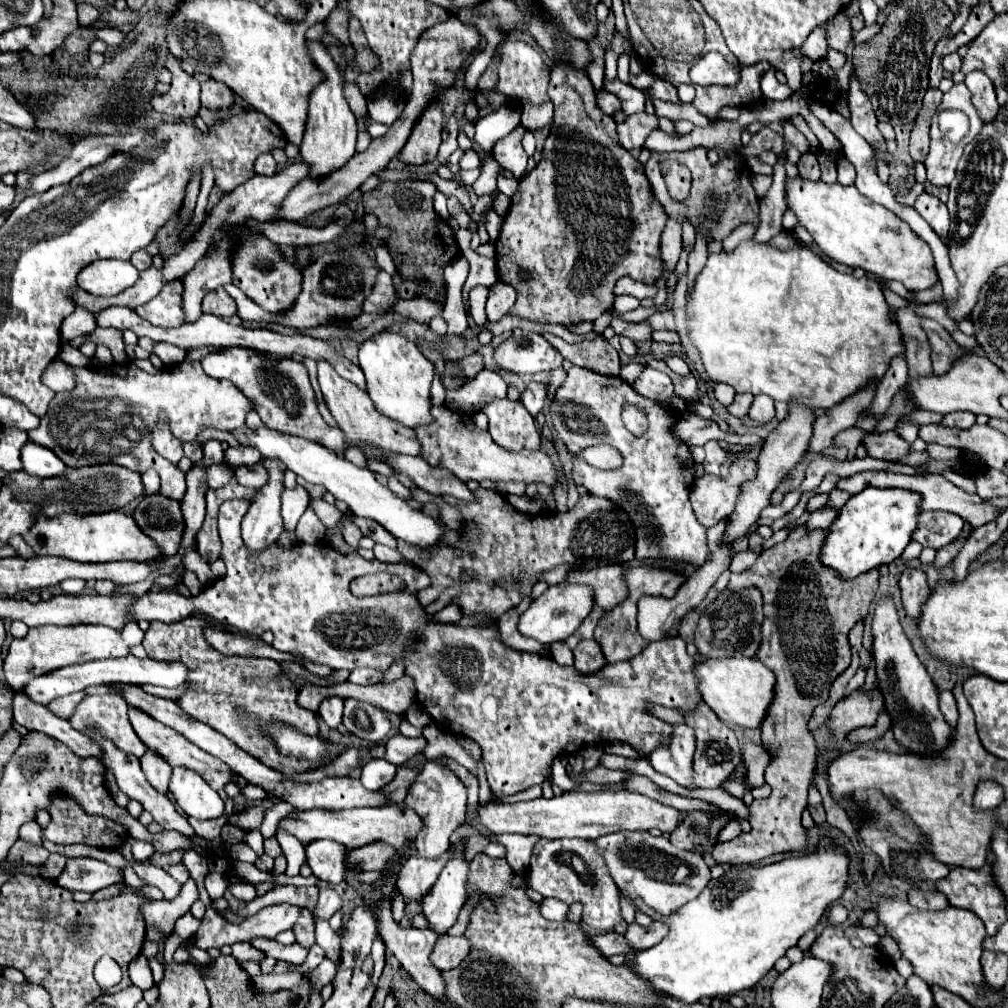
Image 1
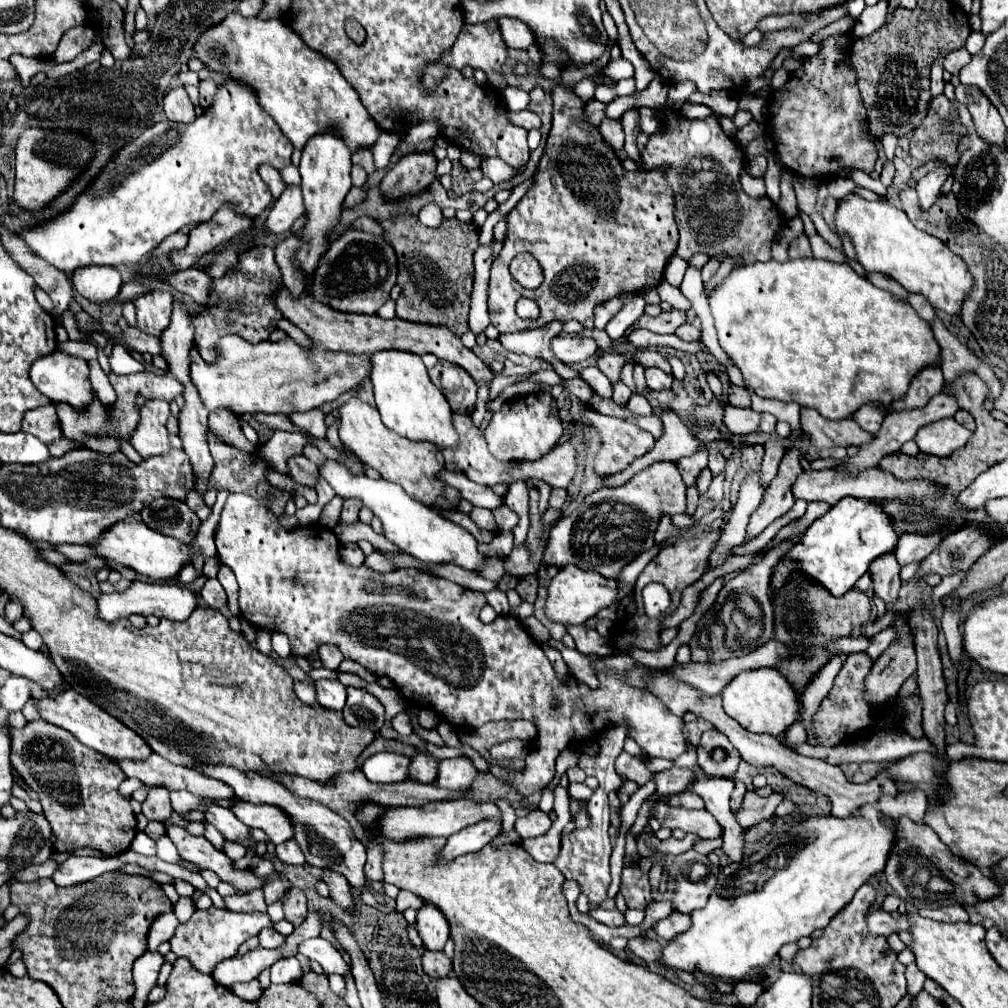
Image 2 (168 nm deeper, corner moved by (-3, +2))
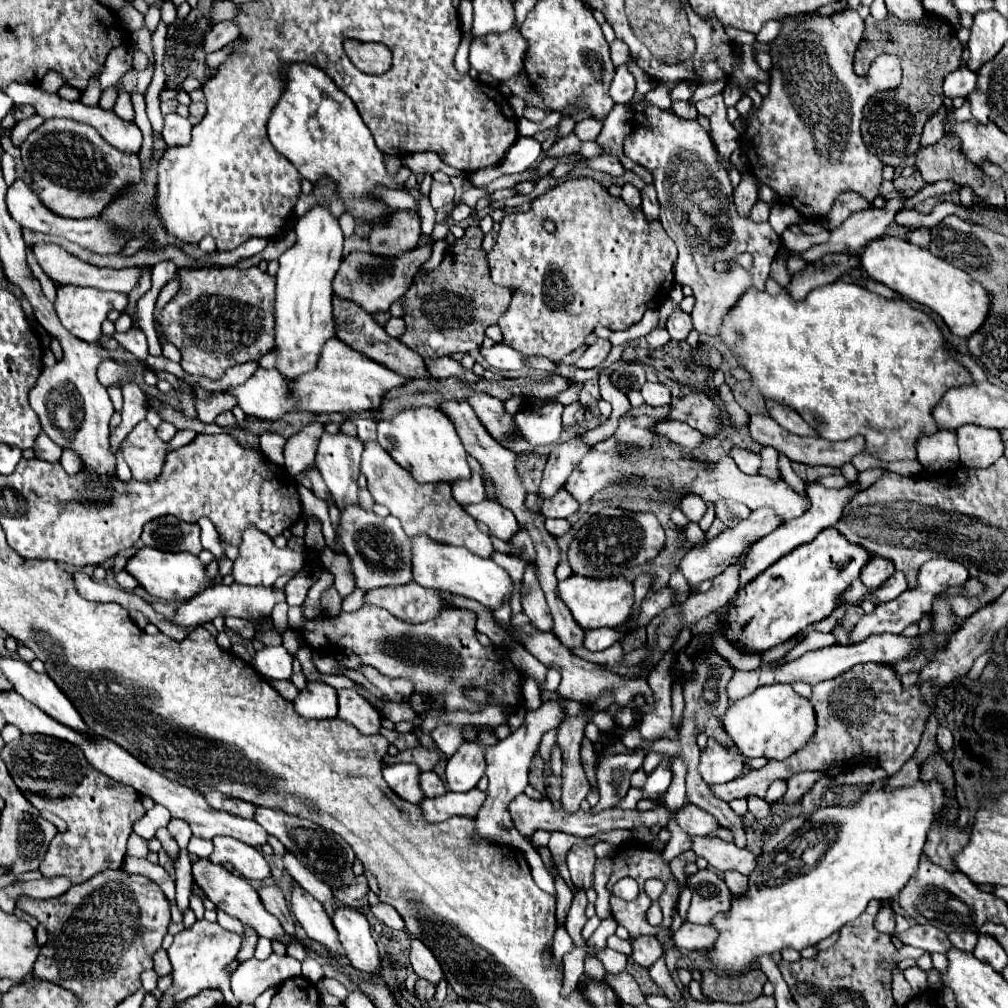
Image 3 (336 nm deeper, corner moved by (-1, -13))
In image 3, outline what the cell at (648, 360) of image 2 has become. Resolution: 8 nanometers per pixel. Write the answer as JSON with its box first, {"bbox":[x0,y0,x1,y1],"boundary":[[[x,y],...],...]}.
{"bbox":[609,363,645,393],"boundary":[[[619,363],[613,373],[609,375],[611,383],[621,391],[621,393],[629,393],[629,391],[637,391],[643,387],[645,383],[645,371],[641,365],[633,365],[633,363]]]}

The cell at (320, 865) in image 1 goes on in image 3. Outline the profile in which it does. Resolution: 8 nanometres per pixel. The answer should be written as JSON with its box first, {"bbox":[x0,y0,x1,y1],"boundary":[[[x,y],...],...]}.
{"bbox":[333,907,381,973],"boundary":[[[337,907],[333,925],[339,933],[341,945],[345,947],[345,955],[349,955],[349,961],[355,969],[373,973],[377,967],[381,967],[377,943],[371,937],[371,927],[361,911],[351,907]]]}

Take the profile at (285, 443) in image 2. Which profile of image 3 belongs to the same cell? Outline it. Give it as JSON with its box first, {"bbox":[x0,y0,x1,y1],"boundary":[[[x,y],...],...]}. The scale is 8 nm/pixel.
{"bbox":[284,421,323,475],"boundary":[[[313,421],[287,439],[284,447],[284,467],[291,475],[299,475],[307,465],[313,463],[319,437],[323,435],[323,427],[323,423]]]}

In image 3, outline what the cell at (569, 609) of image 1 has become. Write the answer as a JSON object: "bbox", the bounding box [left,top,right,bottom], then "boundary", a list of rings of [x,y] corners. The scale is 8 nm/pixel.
{"bbox":[559,575,633,631],"boundary":[[[571,575],[559,581],[559,595],[563,603],[573,613],[573,619],[587,631],[599,627],[623,625],[633,613],[633,585],[627,579],[585,579],[581,575]]]}

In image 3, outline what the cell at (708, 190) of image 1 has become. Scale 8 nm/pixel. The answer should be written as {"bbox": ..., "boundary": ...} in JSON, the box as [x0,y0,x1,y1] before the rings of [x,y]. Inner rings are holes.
{"bbox":[625,99,781,337],"boundary":[[[645,99],[637,101],[633,105],[633,131],[625,137],[625,155],[653,173],[661,205],[659,221],[679,249],[673,267],[675,281],[693,289],[693,327],[709,337],[719,337],[727,309],[747,289],[765,289],[769,267],[781,249],[781,237],[769,223],[753,223],[737,215],[729,175],[717,159],[709,133],[697,121],[681,119],[671,109],[659,109]],[[739,253],[753,255],[751,271],[735,265]],[[715,261],[725,261],[727,271],[717,273]]]}

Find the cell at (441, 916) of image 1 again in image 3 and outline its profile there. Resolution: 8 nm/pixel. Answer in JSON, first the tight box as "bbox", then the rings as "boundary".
{"bbox":[411,939,443,985],"boundary":[[[411,939],[411,965],[421,979],[427,979],[433,985],[437,985],[443,979],[441,965],[419,939]]]}

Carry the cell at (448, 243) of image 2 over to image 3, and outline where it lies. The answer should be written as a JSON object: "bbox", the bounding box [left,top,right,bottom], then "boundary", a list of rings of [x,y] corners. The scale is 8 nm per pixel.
{"bbox":[399,227,511,357],"boundary":[[[467,227],[459,243],[461,251],[449,251],[449,259],[443,259],[441,265],[427,275],[421,275],[419,271],[411,289],[403,295],[403,321],[407,331],[399,341],[421,357],[443,357],[481,349],[485,329],[497,323],[507,311],[511,289],[499,287],[491,281],[487,253],[483,251],[481,241],[483,231],[479,227]]]}

